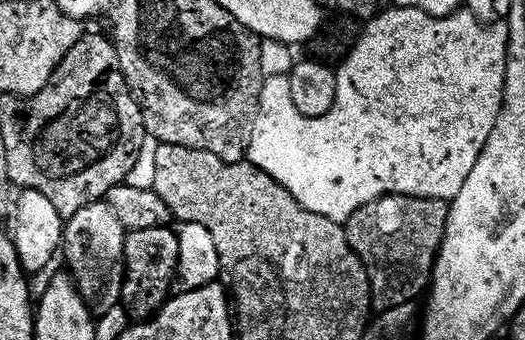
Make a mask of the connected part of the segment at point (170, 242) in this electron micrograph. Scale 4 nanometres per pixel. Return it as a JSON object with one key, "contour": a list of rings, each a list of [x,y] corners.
{"contour":[[[166,226],[127,232],[124,241],[125,272],[122,307],[133,315],[133,320],[151,319],[173,294],[180,260],[180,237],[175,230],[172,230],[171,226]]]}

